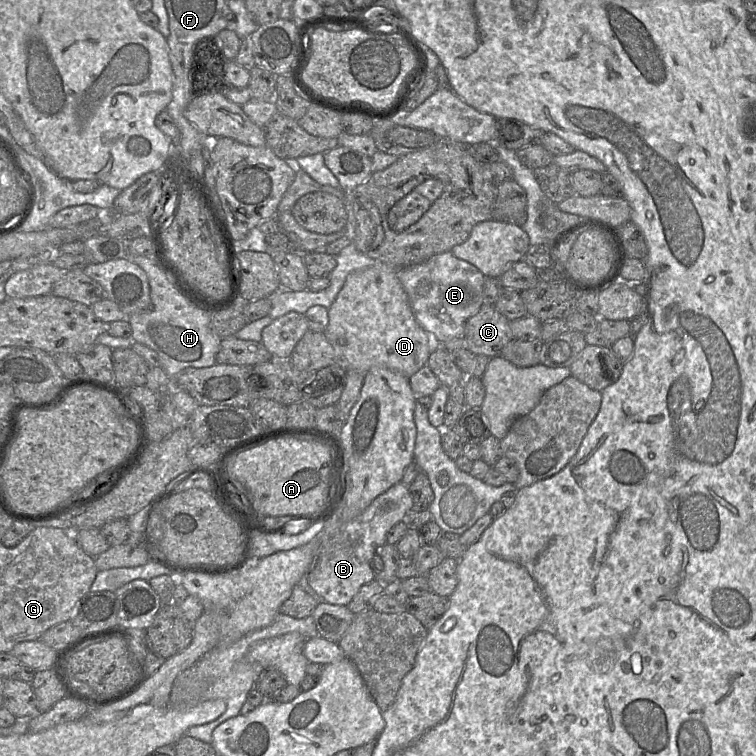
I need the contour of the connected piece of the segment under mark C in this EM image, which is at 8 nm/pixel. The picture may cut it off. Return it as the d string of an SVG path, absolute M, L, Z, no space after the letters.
M482 305L465 325L468 350L489 358L500 356L503 348L514 339L510 322L493 305Z

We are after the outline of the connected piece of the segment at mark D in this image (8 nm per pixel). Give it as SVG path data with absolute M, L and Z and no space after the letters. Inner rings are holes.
M376 263L348 274L328 312L329 322L324 332L327 339L341 356L344 367L363 375L373 367L384 367L410 378L428 364L432 351L442 345L435 343L431 335L418 323L408 296L396 276L396 268L383 263Z

